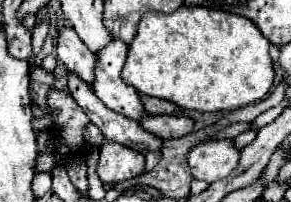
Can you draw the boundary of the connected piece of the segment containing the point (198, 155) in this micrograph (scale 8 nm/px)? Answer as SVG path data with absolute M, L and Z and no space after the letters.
M208 140L194 146L186 162L190 166L192 178L204 182L216 182L226 178L240 160L240 150L236 150L232 140Z

